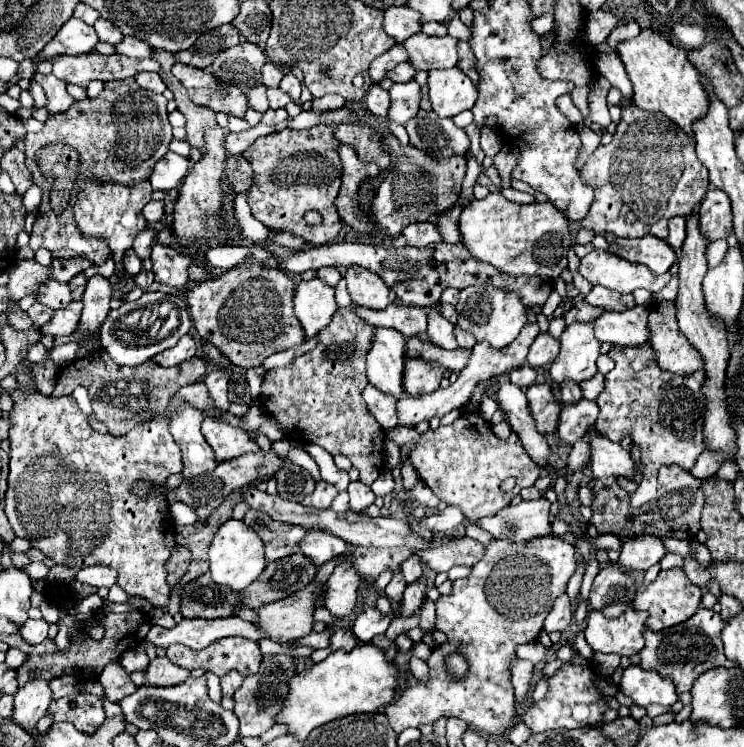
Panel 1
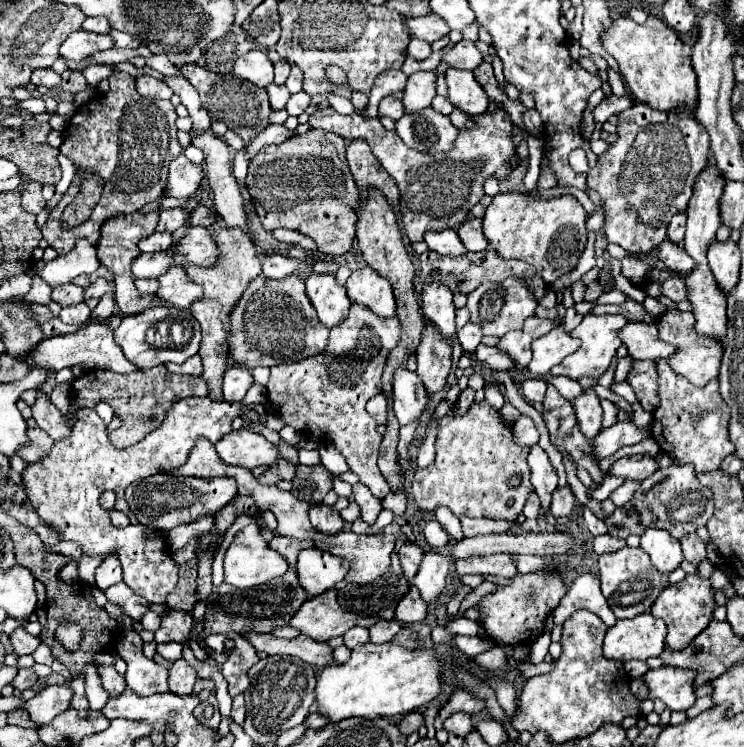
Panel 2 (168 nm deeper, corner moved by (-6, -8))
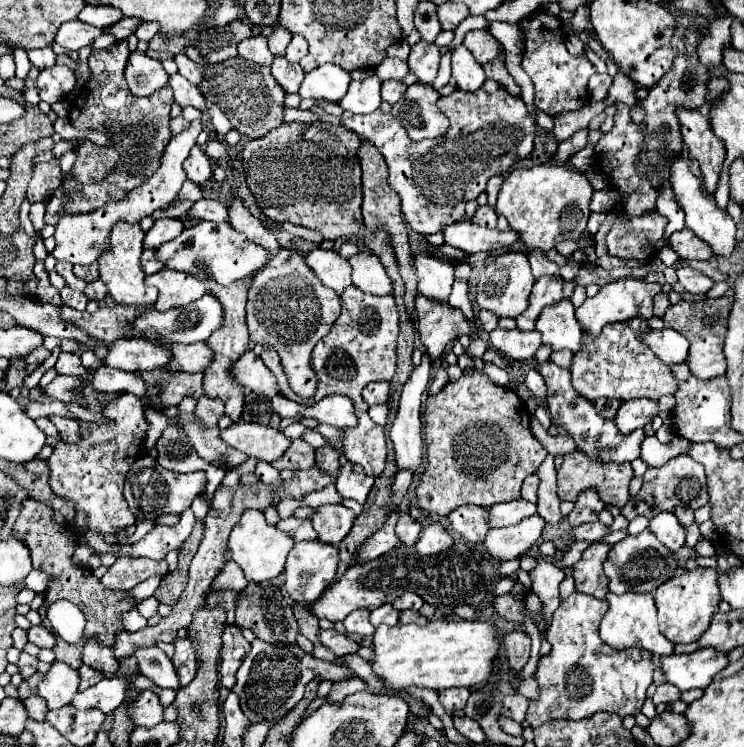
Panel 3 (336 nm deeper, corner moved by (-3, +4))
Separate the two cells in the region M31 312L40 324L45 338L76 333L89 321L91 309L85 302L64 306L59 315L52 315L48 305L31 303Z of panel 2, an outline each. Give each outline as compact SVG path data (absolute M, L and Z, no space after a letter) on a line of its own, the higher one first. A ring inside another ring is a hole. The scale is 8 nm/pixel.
M85 302L73 304L71 306L64 306L59 312L59 317L66 324L71 325L86 325L89 321L91 309L89 309Z
M31 303L31 312L37 323L40 324L45 338L76 333L84 327L83 325L64 323L59 315L52 315L51 310L48 309L48 305Z

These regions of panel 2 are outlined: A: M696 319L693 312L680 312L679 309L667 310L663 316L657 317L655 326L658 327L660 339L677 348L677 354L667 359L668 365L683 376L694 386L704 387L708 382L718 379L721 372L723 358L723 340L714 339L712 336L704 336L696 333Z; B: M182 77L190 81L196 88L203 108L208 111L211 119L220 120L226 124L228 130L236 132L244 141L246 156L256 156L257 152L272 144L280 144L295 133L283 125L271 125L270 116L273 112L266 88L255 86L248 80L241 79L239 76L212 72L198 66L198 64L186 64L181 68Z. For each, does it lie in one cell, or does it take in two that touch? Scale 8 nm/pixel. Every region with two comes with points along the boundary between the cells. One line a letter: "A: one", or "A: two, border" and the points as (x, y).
A: one
B: two, border (271, 125), (265, 127), (245, 145)

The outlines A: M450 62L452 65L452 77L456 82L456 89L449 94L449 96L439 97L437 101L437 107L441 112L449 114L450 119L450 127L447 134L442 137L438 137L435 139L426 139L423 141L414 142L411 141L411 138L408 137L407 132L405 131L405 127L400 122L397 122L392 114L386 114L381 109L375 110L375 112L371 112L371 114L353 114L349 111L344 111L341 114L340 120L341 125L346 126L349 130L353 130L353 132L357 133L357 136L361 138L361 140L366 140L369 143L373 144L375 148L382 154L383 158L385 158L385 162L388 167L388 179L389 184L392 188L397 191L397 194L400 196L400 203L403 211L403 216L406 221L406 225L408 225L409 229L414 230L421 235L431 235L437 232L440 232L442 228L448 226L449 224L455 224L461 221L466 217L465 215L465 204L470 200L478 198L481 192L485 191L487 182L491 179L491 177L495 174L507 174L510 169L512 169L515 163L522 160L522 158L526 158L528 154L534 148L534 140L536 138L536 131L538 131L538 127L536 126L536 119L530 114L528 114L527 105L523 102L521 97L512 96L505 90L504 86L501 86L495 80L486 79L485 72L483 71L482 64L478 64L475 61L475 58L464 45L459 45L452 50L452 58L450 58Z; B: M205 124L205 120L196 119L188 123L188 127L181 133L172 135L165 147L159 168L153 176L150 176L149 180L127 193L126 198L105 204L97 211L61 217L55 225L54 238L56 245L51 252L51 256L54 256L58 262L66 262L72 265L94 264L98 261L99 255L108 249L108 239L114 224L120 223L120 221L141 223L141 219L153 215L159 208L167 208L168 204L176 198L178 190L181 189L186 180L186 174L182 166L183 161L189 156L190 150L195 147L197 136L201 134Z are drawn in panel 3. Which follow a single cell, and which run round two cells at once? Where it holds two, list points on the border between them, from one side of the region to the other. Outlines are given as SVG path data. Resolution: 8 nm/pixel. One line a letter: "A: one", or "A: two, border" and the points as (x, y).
A: two, border (485, 78), (483, 83), (472, 91), (456, 89)
B: one

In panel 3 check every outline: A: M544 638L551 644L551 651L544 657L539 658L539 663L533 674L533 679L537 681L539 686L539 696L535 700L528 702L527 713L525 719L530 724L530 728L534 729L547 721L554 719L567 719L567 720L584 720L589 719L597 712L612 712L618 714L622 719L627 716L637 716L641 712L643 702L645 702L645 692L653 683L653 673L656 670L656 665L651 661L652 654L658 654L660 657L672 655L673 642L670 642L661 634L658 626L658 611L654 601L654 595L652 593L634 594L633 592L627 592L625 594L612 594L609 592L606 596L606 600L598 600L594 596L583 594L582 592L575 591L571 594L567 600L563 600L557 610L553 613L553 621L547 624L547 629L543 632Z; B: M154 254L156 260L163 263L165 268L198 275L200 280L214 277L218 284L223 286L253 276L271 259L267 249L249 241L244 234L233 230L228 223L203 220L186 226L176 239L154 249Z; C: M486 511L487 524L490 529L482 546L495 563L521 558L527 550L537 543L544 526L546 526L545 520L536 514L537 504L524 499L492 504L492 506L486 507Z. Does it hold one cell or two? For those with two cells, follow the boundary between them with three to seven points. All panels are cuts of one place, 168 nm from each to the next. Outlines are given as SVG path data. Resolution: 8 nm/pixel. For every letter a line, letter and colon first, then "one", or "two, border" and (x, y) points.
A: two, border (606, 600), (607, 609), (600, 620), (599, 635), (613, 647), (636, 647), (650, 653)
B: one
C: two, border (535, 514), (525, 516), (512, 525), (492, 527), (490, 529)

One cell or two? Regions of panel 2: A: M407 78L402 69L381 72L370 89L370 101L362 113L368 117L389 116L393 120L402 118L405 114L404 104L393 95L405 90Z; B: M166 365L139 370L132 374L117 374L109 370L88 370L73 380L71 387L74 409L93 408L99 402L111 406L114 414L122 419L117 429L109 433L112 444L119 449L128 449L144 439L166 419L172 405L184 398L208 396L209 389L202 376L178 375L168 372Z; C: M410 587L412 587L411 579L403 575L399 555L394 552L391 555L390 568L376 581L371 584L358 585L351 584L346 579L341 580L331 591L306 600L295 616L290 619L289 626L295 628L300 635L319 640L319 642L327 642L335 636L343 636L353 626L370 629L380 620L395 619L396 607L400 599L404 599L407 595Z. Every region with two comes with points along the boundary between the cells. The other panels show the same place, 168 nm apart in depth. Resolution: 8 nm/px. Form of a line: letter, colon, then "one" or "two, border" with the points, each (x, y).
A: two, border (392, 95), (385, 96), (379, 102), (376, 110), (377, 116)
B: one
C: one

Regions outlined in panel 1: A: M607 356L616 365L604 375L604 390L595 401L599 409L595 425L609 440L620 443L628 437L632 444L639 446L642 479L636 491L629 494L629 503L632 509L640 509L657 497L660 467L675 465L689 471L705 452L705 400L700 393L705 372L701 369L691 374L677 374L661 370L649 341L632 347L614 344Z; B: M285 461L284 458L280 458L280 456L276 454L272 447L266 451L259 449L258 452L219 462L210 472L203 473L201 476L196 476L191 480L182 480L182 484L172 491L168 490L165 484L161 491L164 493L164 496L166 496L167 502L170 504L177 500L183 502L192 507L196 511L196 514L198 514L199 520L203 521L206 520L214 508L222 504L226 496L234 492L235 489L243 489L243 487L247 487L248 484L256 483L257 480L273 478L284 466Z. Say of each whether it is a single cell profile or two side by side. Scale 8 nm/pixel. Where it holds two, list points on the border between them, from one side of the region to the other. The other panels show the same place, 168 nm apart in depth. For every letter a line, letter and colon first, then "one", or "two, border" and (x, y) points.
A: one
B: one

